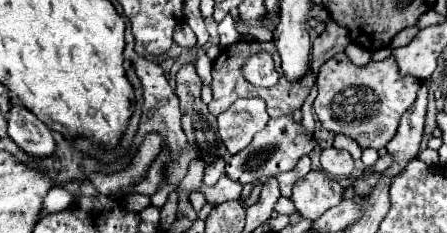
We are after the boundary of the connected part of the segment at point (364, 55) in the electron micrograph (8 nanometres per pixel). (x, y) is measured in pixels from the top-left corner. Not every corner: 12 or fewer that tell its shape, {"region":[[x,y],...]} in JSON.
{"region":[[349,44],[347,50],[347,58],[355,66],[367,66],[371,54],[361,46]]}

